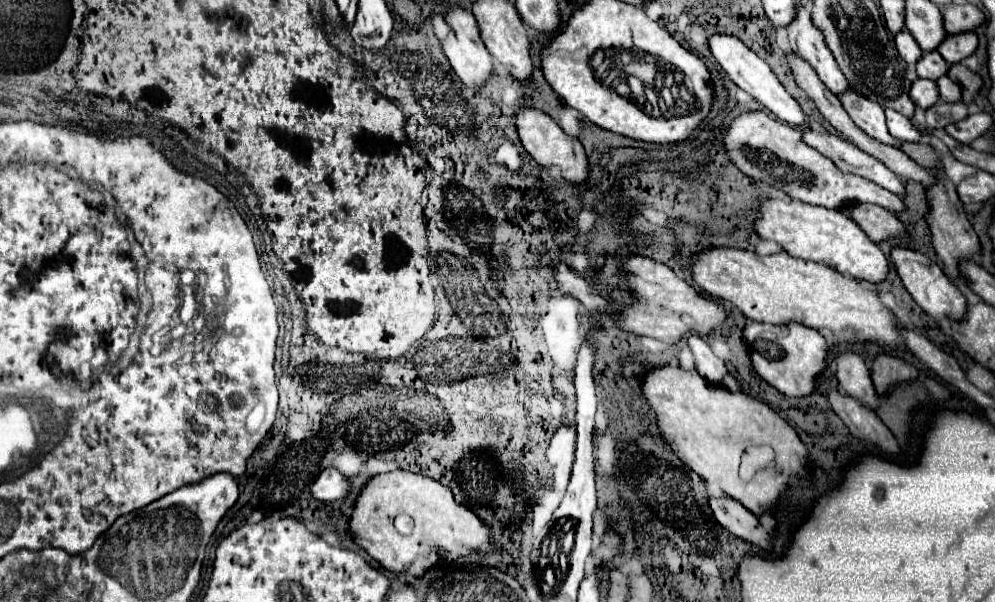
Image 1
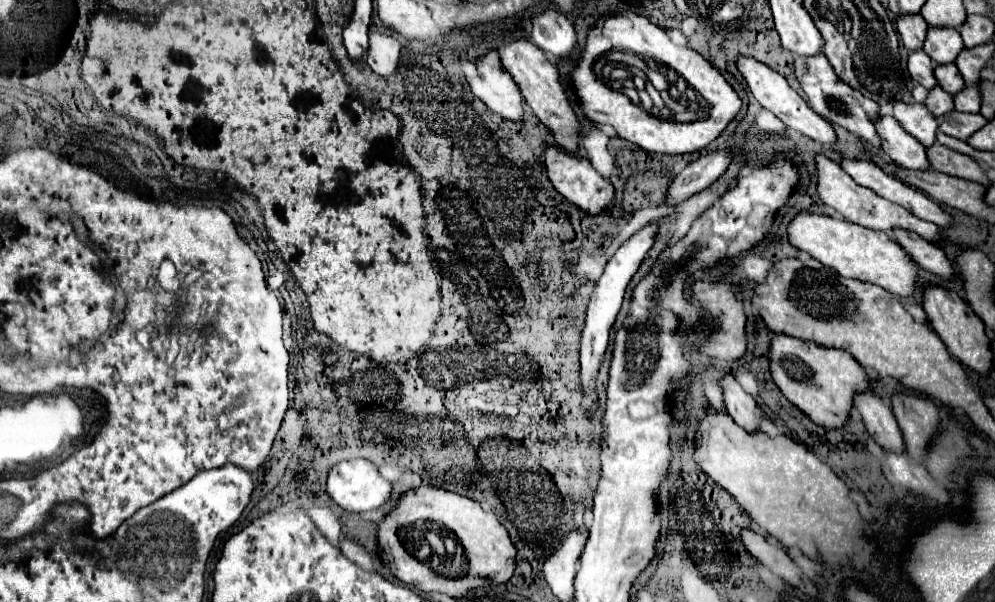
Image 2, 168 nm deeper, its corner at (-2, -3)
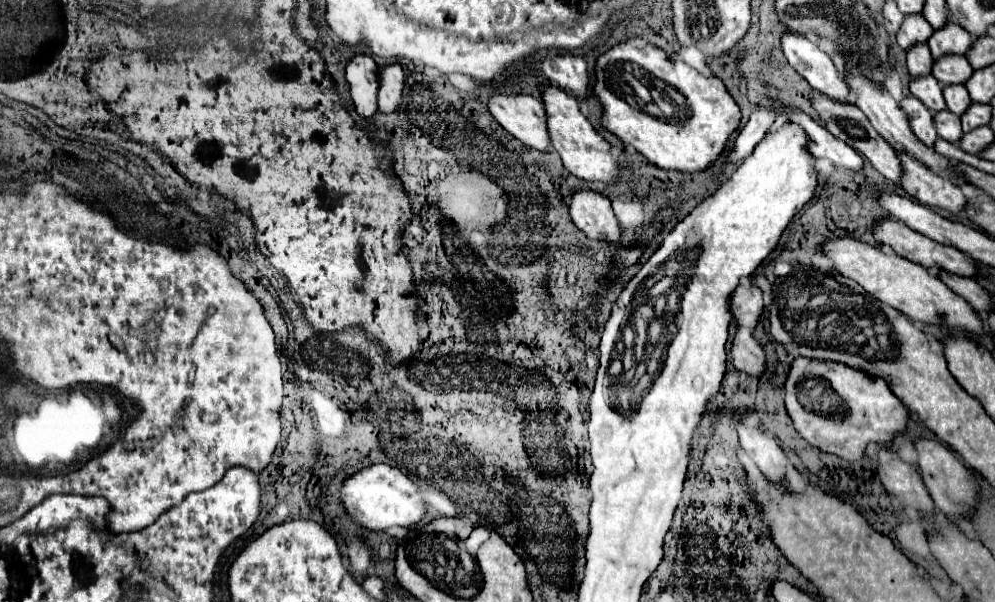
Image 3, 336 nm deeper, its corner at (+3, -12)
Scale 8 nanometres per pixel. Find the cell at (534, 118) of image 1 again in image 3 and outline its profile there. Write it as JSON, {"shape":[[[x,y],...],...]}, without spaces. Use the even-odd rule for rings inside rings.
{"shape":[[[577,189],[569,199],[569,213],[573,223],[589,237],[617,243],[621,237],[619,221],[605,195],[591,189]]]}

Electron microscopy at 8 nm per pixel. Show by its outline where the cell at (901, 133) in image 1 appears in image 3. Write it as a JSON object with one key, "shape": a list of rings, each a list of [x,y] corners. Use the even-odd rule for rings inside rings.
{"shape":[[[915,97],[903,99],[899,107],[907,113],[907,119],[909,119],[909,125],[915,137],[919,137],[919,141],[923,141],[927,147],[933,147],[937,139],[937,131],[933,125],[933,113]]]}

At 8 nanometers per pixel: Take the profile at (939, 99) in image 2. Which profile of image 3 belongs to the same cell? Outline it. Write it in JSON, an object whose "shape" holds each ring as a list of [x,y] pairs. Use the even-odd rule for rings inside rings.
{"shape":[[[943,109],[935,115],[935,129],[937,129],[937,135],[955,143],[963,131],[961,131],[961,121],[959,121],[959,115],[953,115],[951,111]]]}

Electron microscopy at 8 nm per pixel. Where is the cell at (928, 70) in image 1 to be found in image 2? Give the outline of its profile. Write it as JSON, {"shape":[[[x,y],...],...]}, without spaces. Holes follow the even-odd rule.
{"shape":[[[942,64],[942,66],[938,66],[934,72],[936,72],[934,76],[936,76],[938,84],[940,84],[948,94],[954,96],[956,92],[964,90],[966,82],[964,82],[964,78],[960,76],[956,64]]]}

